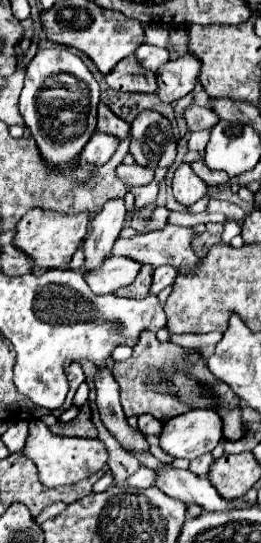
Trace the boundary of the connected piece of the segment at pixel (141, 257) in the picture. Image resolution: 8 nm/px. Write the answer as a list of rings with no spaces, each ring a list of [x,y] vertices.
[[[167,226],[167,228],[157,230],[157,232],[137,234],[137,236],[131,238],[131,240],[117,238],[117,242],[115,242],[115,246],[113,246],[113,254],[115,254],[115,256],[129,256],[129,258],[133,258],[133,260],[137,260],[137,262],[141,262],[141,264],[151,264],[151,266],[155,266],[155,268],[167,264],[167,266],[173,266],[179,274],[187,276],[187,274],[191,274],[191,272],[199,266],[199,262],[201,262],[201,258],[199,258],[199,256],[193,252],[193,248],[191,248],[191,240],[193,240],[191,236],[193,236],[193,230],[191,230],[191,228]]]

